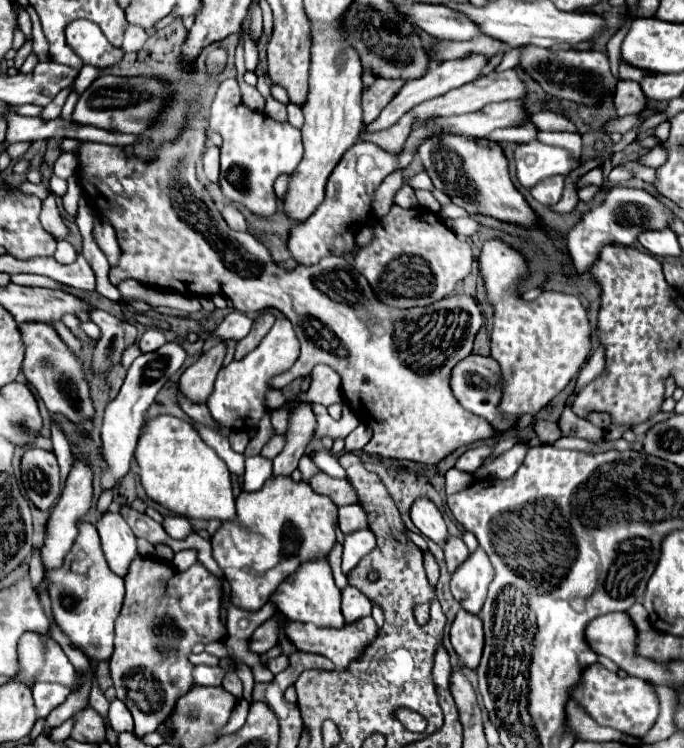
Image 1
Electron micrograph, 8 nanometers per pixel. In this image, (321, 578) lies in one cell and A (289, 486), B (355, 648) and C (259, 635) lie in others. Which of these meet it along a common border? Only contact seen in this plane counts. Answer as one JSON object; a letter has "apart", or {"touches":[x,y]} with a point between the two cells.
{"A":{"touches":[295,572]},"B":{"touches":[314,624]},"C":{"touches":[281,614]}}

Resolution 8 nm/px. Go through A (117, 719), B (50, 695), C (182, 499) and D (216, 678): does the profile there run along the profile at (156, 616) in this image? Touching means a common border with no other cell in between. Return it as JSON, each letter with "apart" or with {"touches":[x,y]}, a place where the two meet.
{"A":{"touches":[129,712]},"B":"apart","C":"apart","D":{"touches":[193,675]}}

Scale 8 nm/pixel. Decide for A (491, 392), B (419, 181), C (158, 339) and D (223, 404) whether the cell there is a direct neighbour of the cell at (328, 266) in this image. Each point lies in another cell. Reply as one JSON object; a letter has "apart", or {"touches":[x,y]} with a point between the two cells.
{"A":{"touches":[459,402]},"B":"apart","C":"apart","D":{"touches":[295,335]}}

